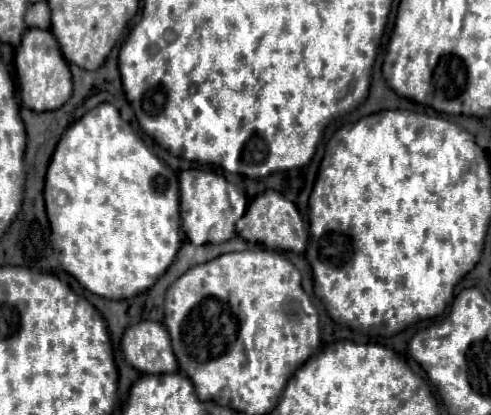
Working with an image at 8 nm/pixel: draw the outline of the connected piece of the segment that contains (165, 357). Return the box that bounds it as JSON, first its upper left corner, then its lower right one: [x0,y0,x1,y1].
[122,321,178,373]

